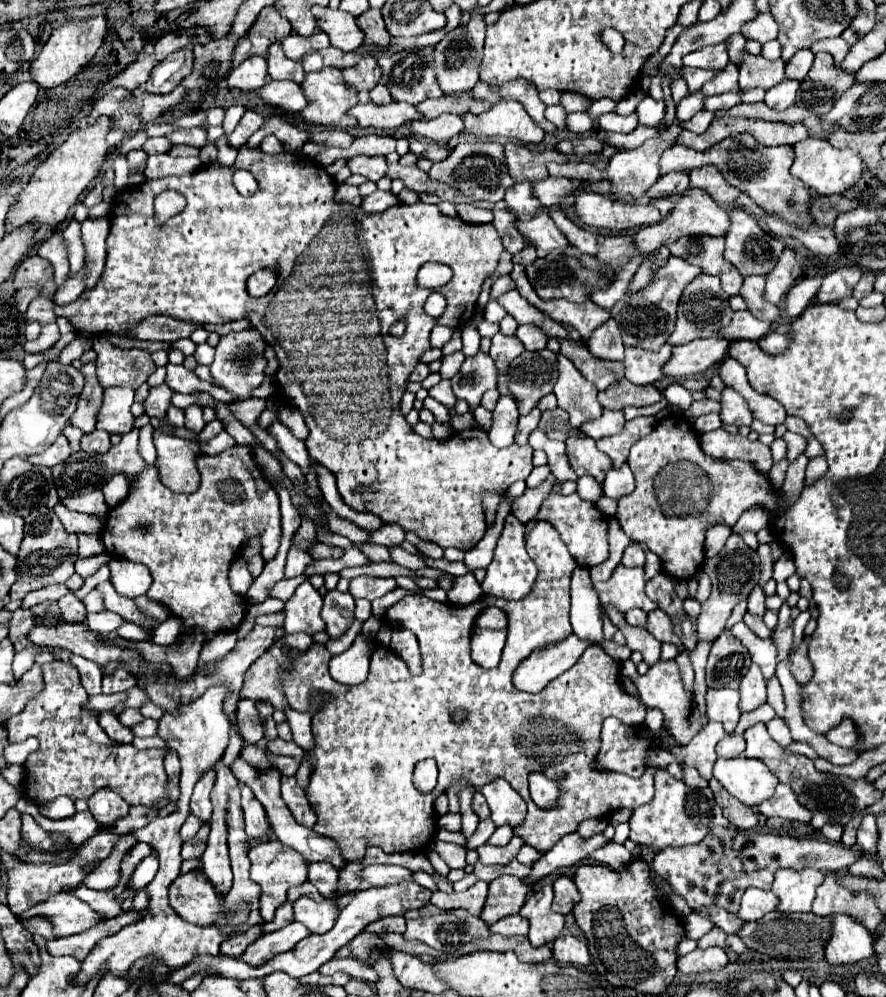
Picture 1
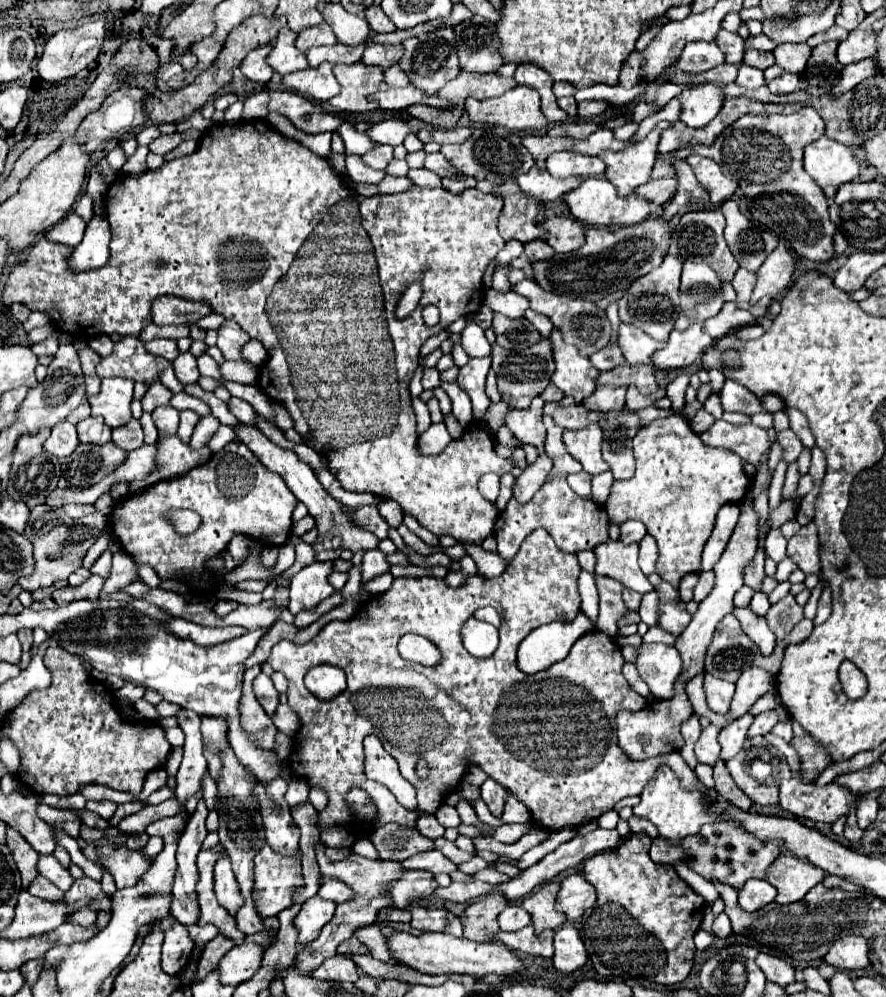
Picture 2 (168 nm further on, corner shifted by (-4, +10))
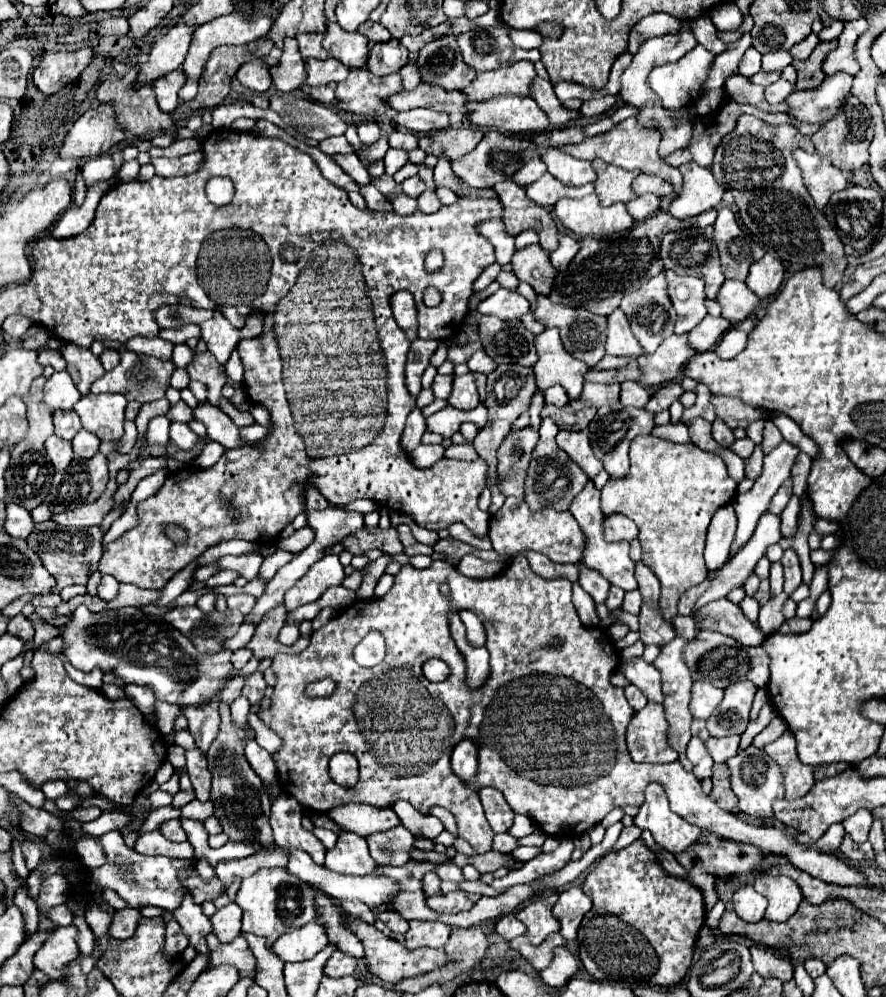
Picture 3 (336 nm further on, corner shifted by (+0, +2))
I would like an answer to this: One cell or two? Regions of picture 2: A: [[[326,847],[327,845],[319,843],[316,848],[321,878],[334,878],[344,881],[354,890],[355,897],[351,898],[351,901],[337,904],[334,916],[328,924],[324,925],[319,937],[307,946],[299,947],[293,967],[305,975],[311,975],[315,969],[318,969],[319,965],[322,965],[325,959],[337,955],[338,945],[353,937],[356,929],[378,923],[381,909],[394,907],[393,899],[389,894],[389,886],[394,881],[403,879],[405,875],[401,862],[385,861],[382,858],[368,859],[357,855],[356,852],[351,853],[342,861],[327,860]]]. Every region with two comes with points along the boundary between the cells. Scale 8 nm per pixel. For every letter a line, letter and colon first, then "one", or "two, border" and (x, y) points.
A: one

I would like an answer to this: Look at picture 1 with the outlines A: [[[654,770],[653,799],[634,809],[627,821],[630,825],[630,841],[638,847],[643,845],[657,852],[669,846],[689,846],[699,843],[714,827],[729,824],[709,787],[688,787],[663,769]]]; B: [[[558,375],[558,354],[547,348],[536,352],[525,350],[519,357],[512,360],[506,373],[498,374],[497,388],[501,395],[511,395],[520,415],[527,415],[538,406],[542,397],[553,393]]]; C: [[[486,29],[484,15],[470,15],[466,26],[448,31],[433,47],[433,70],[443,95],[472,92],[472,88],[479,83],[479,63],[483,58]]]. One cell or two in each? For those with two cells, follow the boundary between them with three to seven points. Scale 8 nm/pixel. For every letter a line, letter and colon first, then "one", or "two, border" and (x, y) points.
A: one
B: one
C: one

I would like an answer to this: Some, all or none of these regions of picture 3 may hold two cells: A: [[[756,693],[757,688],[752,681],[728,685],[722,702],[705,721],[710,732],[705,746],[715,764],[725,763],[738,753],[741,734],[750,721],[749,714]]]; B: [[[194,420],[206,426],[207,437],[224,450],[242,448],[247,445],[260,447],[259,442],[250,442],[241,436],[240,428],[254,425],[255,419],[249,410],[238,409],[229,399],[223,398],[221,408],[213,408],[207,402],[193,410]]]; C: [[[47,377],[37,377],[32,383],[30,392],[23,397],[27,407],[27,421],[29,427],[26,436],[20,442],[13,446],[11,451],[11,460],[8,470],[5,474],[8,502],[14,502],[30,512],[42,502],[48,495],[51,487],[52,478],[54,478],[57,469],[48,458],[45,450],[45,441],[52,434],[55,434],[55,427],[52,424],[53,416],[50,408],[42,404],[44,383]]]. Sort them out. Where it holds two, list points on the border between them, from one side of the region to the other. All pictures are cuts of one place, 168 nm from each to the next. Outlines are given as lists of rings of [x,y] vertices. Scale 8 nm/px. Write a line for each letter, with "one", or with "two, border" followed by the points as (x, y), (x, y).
A: two, border (740, 735), (735, 733), (720, 737), (710, 736)
B: two, border (221, 408), (229, 418), (239, 428)
C: one

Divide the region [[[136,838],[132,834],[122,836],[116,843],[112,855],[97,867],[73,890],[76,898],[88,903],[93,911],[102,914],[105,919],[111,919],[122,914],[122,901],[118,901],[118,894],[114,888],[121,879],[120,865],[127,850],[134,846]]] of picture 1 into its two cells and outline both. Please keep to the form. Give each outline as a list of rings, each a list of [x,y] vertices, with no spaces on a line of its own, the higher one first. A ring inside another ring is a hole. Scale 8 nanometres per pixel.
[[[132,834],[122,836],[116,843],[112,855],[97,867],[84,879],[83,884],[95,890],[114,890],[121,879],[120,865],[127,850],[134,846],[136,838]]]
[[[80,884],[73,890],[76,898],[88,903],[93,911],[102,914],[105,919],[111,919],[122,914],[122,901],[118,901],[118,894],[114,890],[95,890]]]

